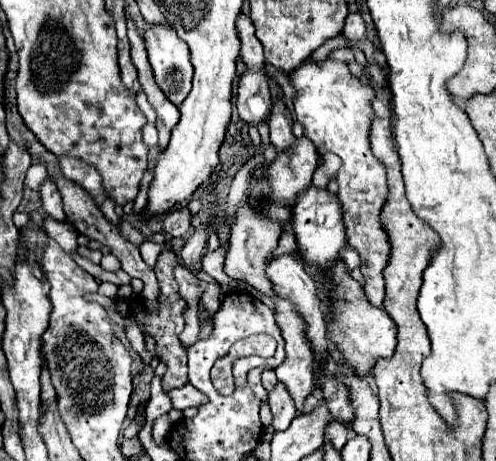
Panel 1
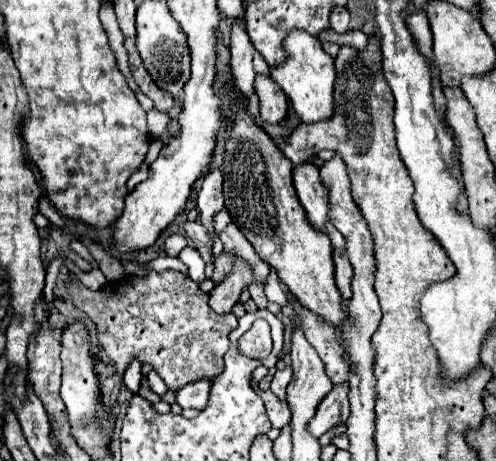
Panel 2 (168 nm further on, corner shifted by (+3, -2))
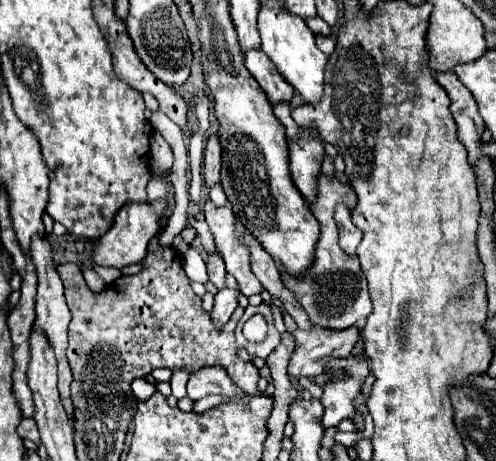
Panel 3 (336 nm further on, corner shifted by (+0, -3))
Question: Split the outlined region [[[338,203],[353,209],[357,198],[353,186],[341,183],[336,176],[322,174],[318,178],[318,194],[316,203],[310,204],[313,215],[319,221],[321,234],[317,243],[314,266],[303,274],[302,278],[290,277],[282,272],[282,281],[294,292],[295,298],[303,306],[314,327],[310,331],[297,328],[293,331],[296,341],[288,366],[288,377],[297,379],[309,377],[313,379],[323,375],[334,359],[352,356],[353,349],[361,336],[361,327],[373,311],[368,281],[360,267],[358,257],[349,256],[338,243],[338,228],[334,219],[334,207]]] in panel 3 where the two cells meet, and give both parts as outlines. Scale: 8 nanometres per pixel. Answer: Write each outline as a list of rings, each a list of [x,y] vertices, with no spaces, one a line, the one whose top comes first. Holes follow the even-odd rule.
[[[322,174],[318,178],[318,194],[316,203],[310,204],[313,215],[319,221],[321,234],[317,243],[314,266],[303,274],[302,278],[290,277],[282,272],[282,281],[294,292],[295,298],[303,306],[313,324],[330,329],[347,329],[362,327],[373,311],[368,281],[360,267],[358,257],[349,256],[338,243],[338,228],[334,219],[334,207],[338,203],[353,209],[357,198],[353,186],[341,183],[336,176]]]
[[[314,324],[310,331],[302,331],[297,328],[293,331],[296,341],[295,350],[292,352],[288,366],[288,377],[297,379],[309,377],[313,379],[323,375],[324,371],[334,359],[343,359],[352,356],[353,349],[361,336],[361,327],[353,326],[347,329],[330,329]]]

